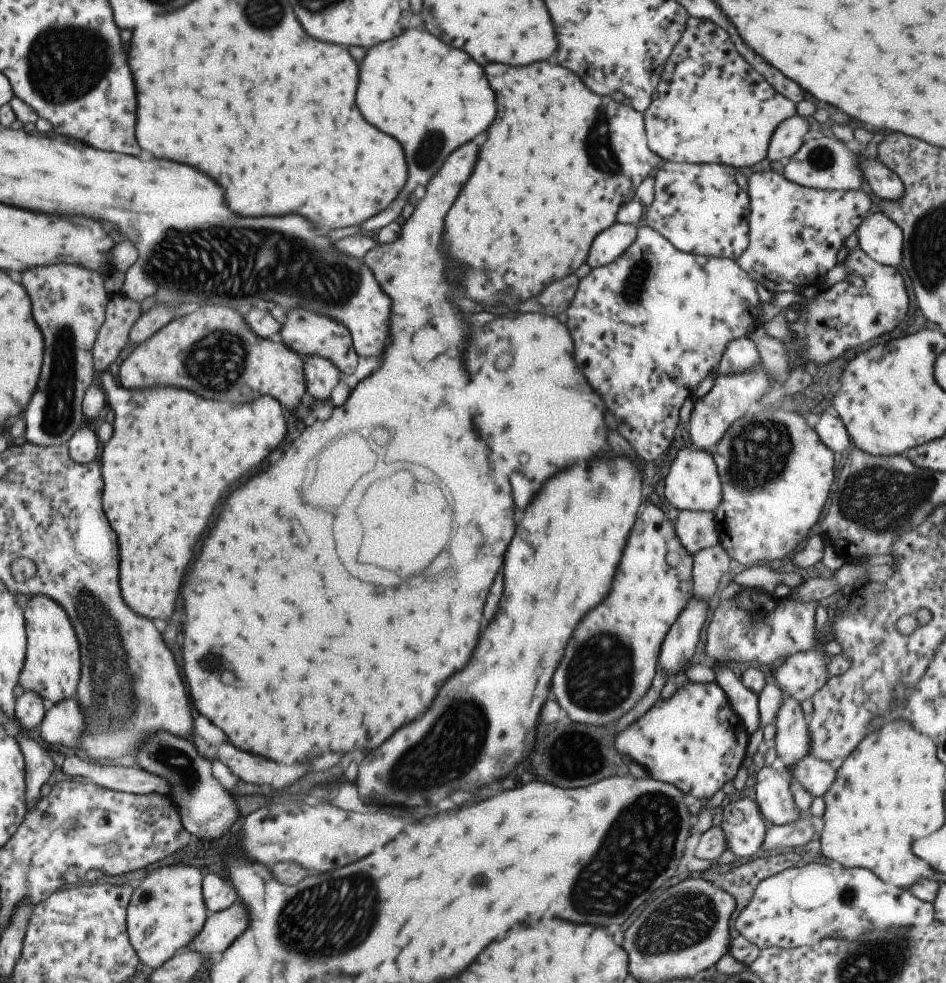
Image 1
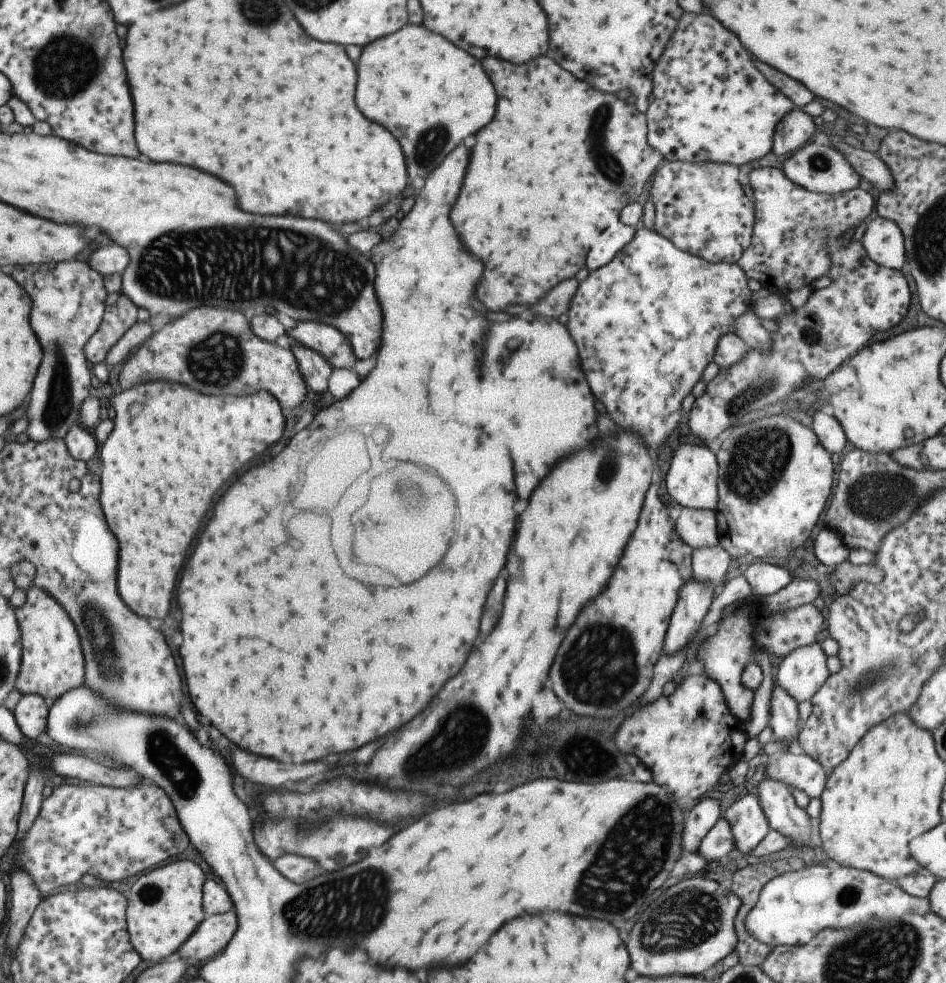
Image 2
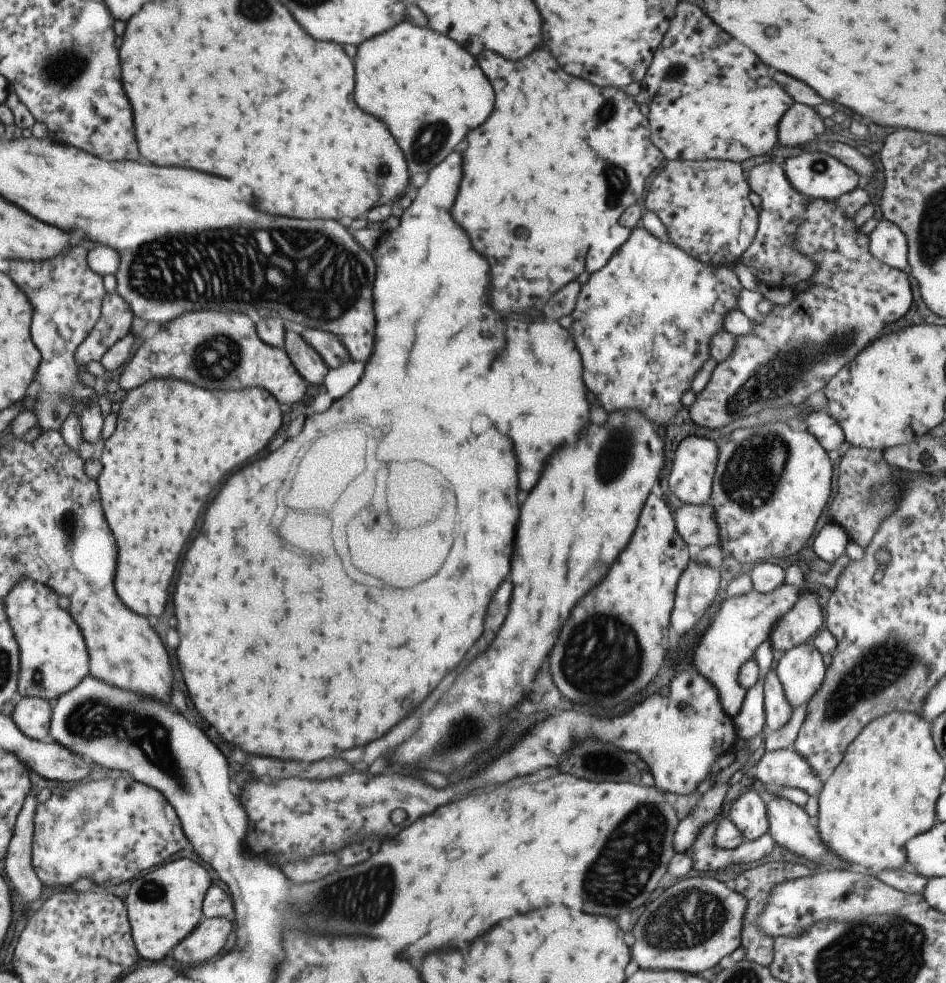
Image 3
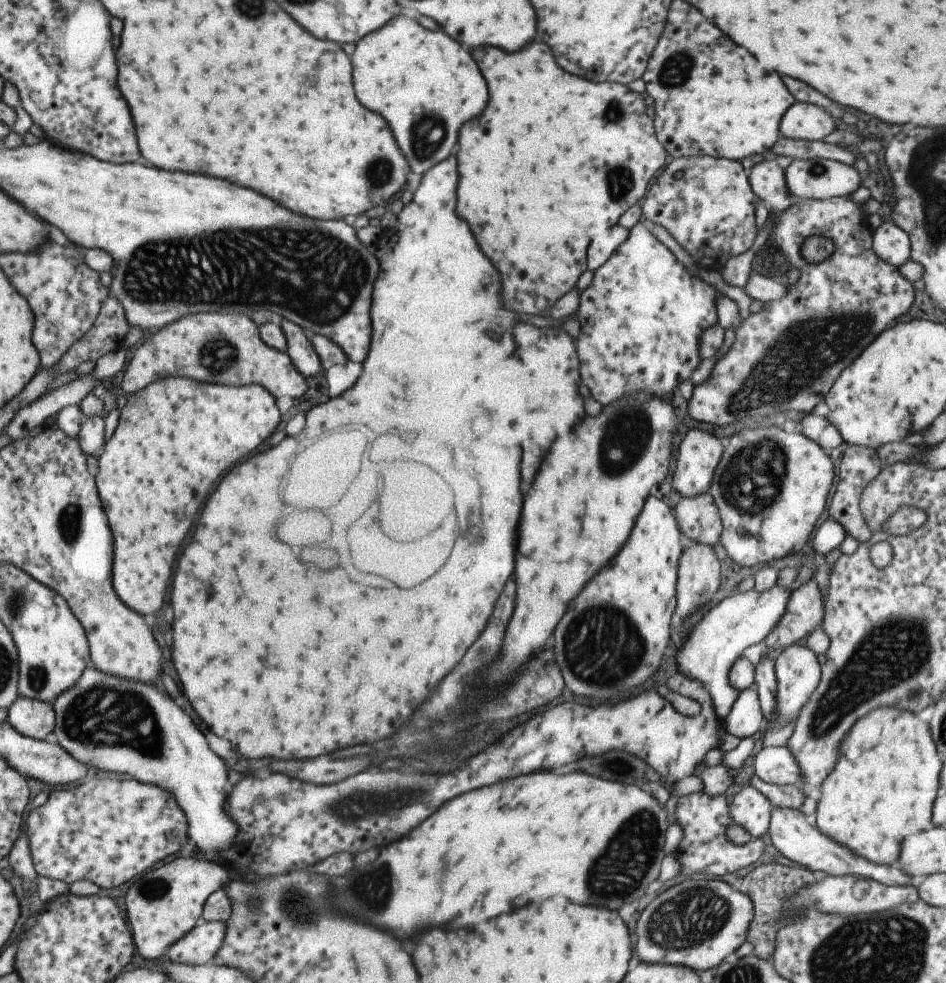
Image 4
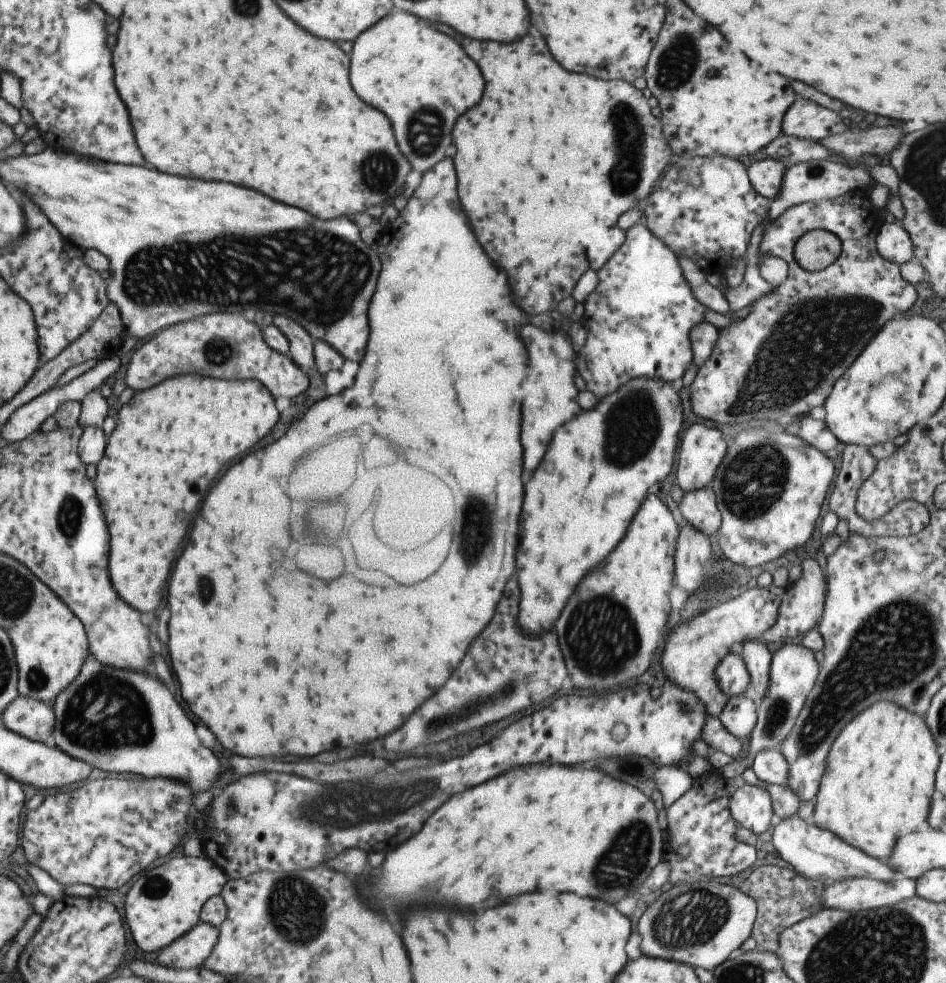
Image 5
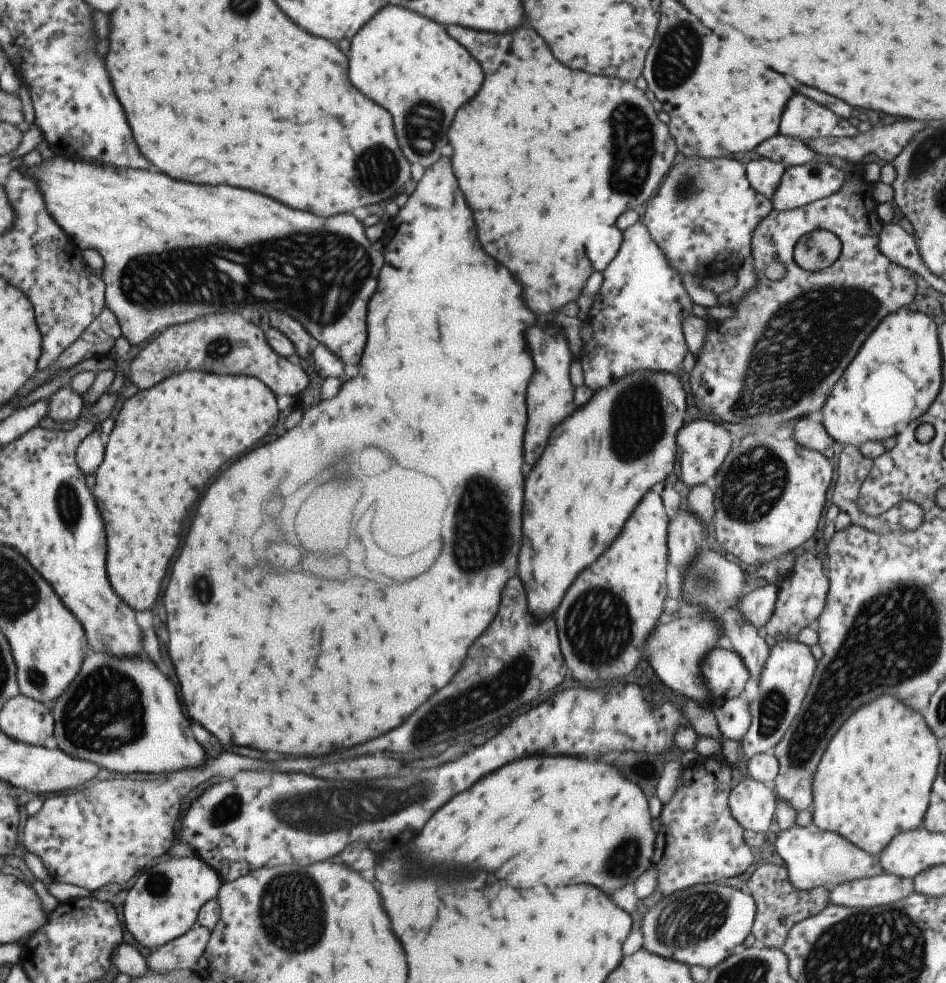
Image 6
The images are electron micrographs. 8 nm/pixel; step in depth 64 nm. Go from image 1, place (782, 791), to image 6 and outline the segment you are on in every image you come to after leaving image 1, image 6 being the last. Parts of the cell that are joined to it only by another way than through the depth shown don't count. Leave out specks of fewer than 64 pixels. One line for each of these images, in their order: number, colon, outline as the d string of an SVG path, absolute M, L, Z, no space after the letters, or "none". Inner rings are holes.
2: M763 776L757 786L757 802L771 830L789 838L797 848L809 842L809 816L803 808L795 806L791 798L791 788L787 784Z
3: M765 792L763 794L763 800L765 800L765 810L767 810L767 822L769 822L769 836L777 842L779 848L787 850L791 856L803 856L805 860L809 862L815 862L815 864L821 864L823 858L827 858L829 862L841 866L843 870L847 868L845 862L841 862L839 858L835 856L829 856L829 850L827 850L827 844L823 844L819 840L819 834L815 830L815 826L809 824L809 816L805 814L803 808L799 806L793 806L791 802L787 802L785 798L777 796L777 794L771 794L771 792Z
4: M773 808L771 814L771 824L769 824L769 838L771 844L777 848L777 852L781 852L781 858L791 860L795 864L799 864L801 868L809 870L809 872L819 872L825 876L861 876L861 878L871 878L883 886L917 886L919 882L911 880L903 870L899 870L895 864L891 866L879 866L879 864L871 864L867 862L867 858L857 858L855 854L851 854L851 850L847 850L847 846L839 846L835 840L827 838L827 834L819 832L819 828L811 826L807 822L807 818L799 812L799 810L779 810Z
5: M797 814L789 820L773 822L771 844L777 850L777 856L783 858L795 870L797 876L801 876L809 882L823 880L825 884L833 884L833 882L841 882L847 878L871 878L871 880L889 882L889 880L897 878L895 872L889 868L889 864L885 864L883 860L871 858L869 854L843 842L839 836L831 834L829 830L821 830L813 824L807 824Z
6: M791 826L789 830L783 830L777 834L775 840L777 854L783 858L787 868L787 878L799 892L809 892L813 888L835 888L839 884L873 878L877 874L883 874L883 868L879 862L871 860L871 856L863 850L859 850L855 844L847 842L841 834L835 832L821 832L817 828L801 828Z

